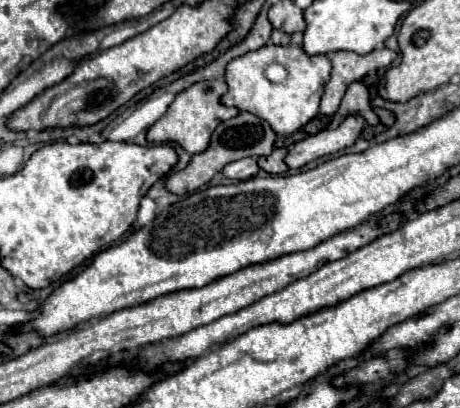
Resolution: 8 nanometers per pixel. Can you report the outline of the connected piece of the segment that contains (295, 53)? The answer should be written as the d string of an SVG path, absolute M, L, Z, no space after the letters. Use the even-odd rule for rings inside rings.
M268 44L250 54L244 54L242 58L234 58L226 66L228 92L220 98L220 102L224 106L236 106L238 110L250 112L266 120L272 126L272 130L280 136L290 136L292 132L298 132L302 126L306 126L318 114L322 86L326 86L326 78L330 78L330 60L326 56L308 56L302 48Z

